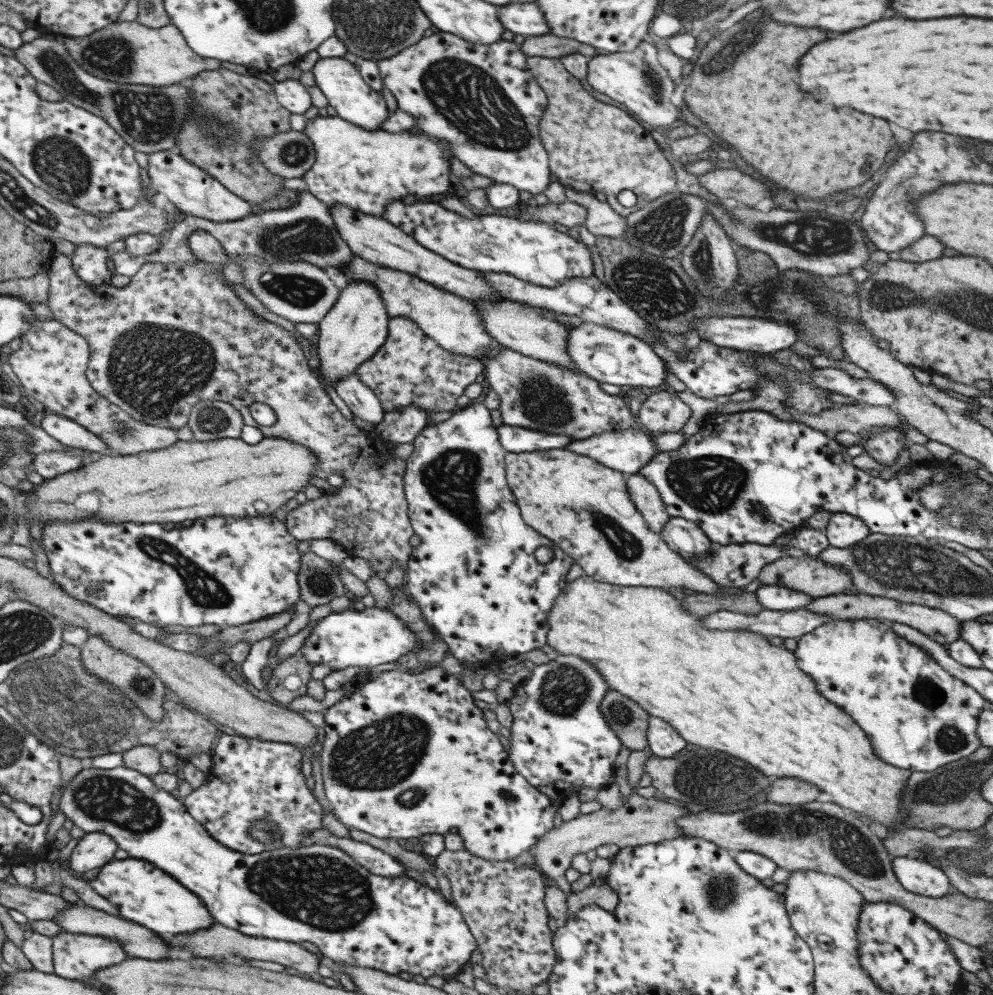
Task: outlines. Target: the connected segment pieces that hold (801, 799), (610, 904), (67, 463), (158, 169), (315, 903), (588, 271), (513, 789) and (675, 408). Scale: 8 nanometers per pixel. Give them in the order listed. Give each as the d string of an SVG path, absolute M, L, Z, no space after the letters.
M780 778L770 784L766 791L768 801L784 805L799 805L818 800L820 790L798 778Z
M600 877L585 889L567 895L567 916L575 915L589 904L598 905L606 912L612 913L618 901L619 896L616 891L609 885L606 878Z
M42 451L33 459L33 470L44 479L78 470L84 465L84 459L72 451Z
M167 151L149 153L148 176L153 188L164 194L180 210L180 214L183 214L181 220L187 215L192 215L222 222L238 220L252 214L250 202L230 192L219 180L212 178L192 162L188 162L180 153Z
M118 766L112 769L88 768L82 769L72 780L68 782L68 786L62 792L59 809L63 812L65 818L72 820L73 826L81 828L85 833L88 832L103 832L111 836L115 843L126 850L129 856L135 859L142 859L152 863L154 866L167 872L173 876L184 888L191 890L205 904L205 907L210 911L211 916L215 918L216 923L222 923L228 928L237 930L242 934L251 937L269 938L272 940L283 940L293 943L312 942L316 944L324 956L332 958L334 962L339 964L349 964L350 966L363 966L364 968L373 968L387 972L388 974L398 975L402 972L410 972L410 974L420 974L425 979L430 976L443 976L445 979L454 978L459 974L460 969L464 964L470 961L472 952L477 948L476 939L470 932L469 926L466 924L462 913L455 905L446 900L446 898L428 885L424 885L412 877L406 875L386 877L372 874L363 866L360 866L351 856L348 856L343 850L330 845L308 844L291 849L288 847L277 848L276 850L266 851L260 854L249 855L243 852L236 852L230 847L225 847L217 840L214 840L204 826L195 818L190 816L190 813L185 809L185 806L178 801L172 794L162 791L154 785L151 776L143 775L133 768Z
M402 199L390 201L385 206L382 217L411 236L424 248L470 270L474 269L482 273L506 273L530 284L545 286L546 288L558 286L569 278L586 278L594 275L592 254L586 245L569 234L559 232L553 225L545 222L522 220L515 216L504 215L481 215L479 219L468 219L442 207L440 203L416 202L406 205Z
M432 666L418 674L403 672L400 669L380 672L377 678L372 678L349 697L344 697L324 710L322 713L325 720L323 726L325 738L320 745L319 754L326 798L332 805L335 817L348 829L355 828L386 839L410 838L416 842L419 836L426 833L443 835L454 830L462 837L464 850L486 860L510 861L520 856L522 852L532 849L542 836L547 834L548 829L554 827L556 810L550 802L550 797L531 786L516 770L498 735L487 725L483 710L474 703L474 700L471 691L466 689L455 675L446 673L441 667Z
M663 389L642 401L639 426L652 434L678 432L692 416L692 409L674 391Z

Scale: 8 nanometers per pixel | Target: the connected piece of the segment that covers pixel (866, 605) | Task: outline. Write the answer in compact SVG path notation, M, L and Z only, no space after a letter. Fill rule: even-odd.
M838 593L830 596L816 597L807 604L806 610L815 612L816 614L825 614L834 620L862 620L863 618L872 618L880 622L890 624L890 622L899 622L906 626L915 628L929 636L938 644L950 644L960 639L960 631L962 621L950 616L943 610L920 606L907 602L900 602L881 596L870 596L866 593L845 594Z

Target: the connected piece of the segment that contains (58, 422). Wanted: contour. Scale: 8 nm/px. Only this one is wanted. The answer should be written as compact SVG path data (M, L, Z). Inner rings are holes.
M45 413L41 427L52 438L66 446L80 448L87 452L96 452L100 455L110 454L107 444L101 438L98 438L93 432L86 430L86 428L66 416L58 413Z

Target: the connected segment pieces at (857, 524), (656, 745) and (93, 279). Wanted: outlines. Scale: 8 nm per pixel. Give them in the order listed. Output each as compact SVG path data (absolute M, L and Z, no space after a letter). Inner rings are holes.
M846 512L831 513L825 530L829 545L835 548L850 548L864 541L870 533L860 518Z
M651 716L648 719L647 741L655 756L672 758L676 752L686 748L686 742L667 722Z
M76 244L76 251L71 256L76 274L91 285L103 285L111 280L111 272L106 260L113 254L106 247L91 244Z

